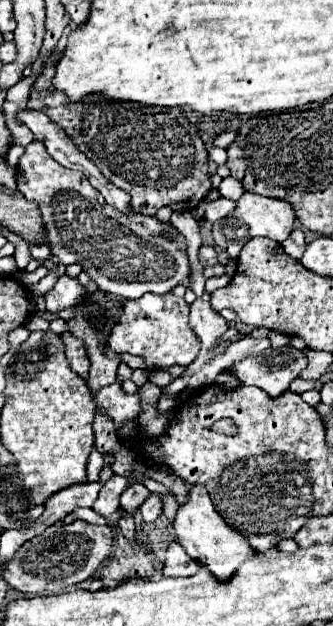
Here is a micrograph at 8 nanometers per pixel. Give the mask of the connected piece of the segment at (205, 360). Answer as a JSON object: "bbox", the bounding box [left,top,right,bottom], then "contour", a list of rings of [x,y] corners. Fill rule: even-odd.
{"bbox":[163,291,269,397],"contour":[[[205,291],[197,301],[191,303],[189,325],[191,325],[191,329],[195,331],[195,335],[197,335],[199,341],[201,341],[201,351],[199,351],[197,359],[195,359],[189,367],[185,367],[185,373],[179,375],[179,377],[175,377],[175,379],[165,387],[163,395],[167,395],[167,397],[175,397],[175,395],[179,395],[179,393],[185,391],[185,389],[201,389],[201,385],[213,383],[215,377],[217,377],[217,373],[225,371],[227,367],[235,365],[237,361],[241,361],[241,359],[245,359],[245,357],[255,357],[255,355],[259,355],[263,349],[269,347],[267,337],[259,337],[259,339],[253,339],[253,337],[251,337],[251,339],[241,339],[241,341],[233,341],[233,343],[221,341],[221,335],[229,329],[229,325],[227,325],[227,321],[225,321],[217,311],[213,311],[213,307],[211,307],[211,297],[209,297],[207,291]]]}

